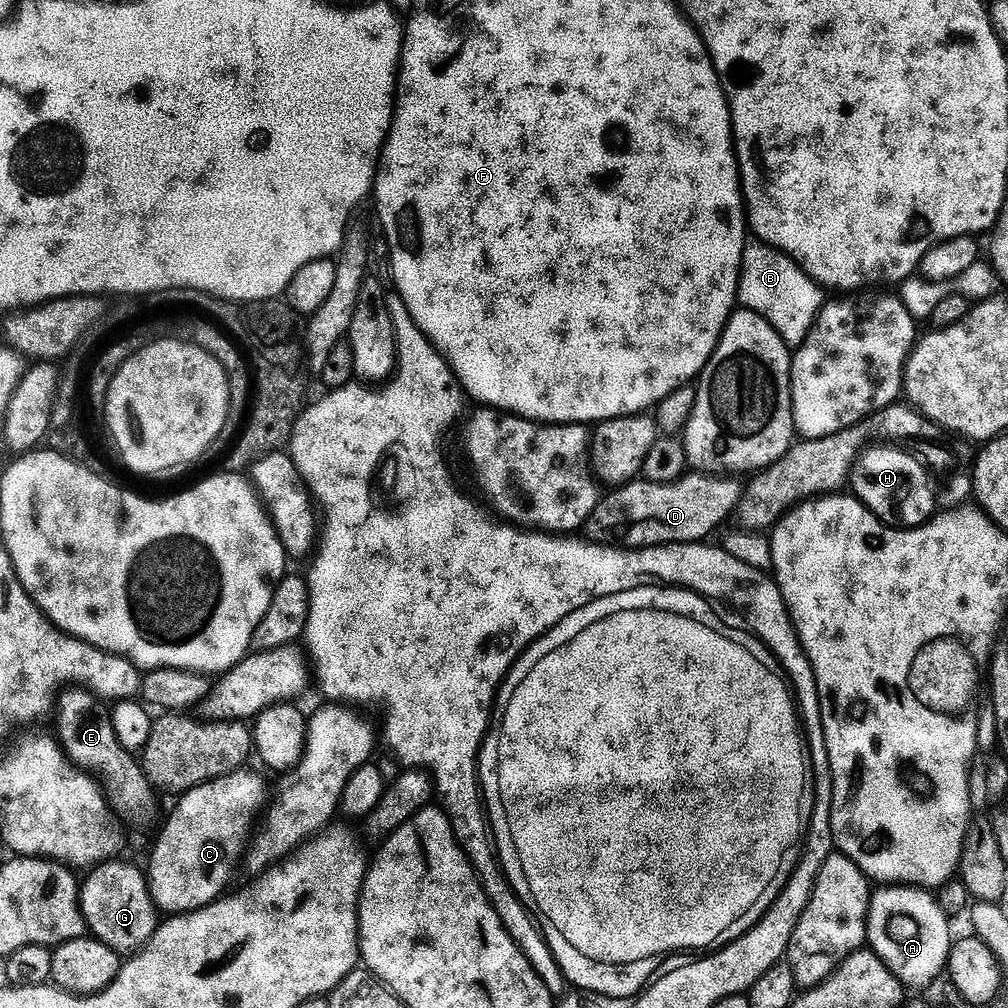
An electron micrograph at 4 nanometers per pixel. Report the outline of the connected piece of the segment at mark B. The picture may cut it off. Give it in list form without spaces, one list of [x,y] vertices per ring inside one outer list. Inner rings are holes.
[[[748,242],[744,245],[739,303],[754,314],[766,318],[766,322],[776,328],[777,334],[784,339],[789,349],[798,349],[804,345],[810,330],[820,317],[820,310],[826,303],[825,289],[809,278],[786,253],[763,242],[755,243]]]

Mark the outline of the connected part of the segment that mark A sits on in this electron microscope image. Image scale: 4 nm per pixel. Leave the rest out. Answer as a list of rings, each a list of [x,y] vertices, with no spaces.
[[[884,886],[881,889],[881,892],[880,889],[873,891],[872,904],[868,908],[867,947],[898,977],[901,984],[909,989],[924,988],[940,975],[943,977],[948,967],[948,956],[954,943],[952,928],[948,925],[951,924],[950,917],[940,909],[935,895],[919,886]]]

